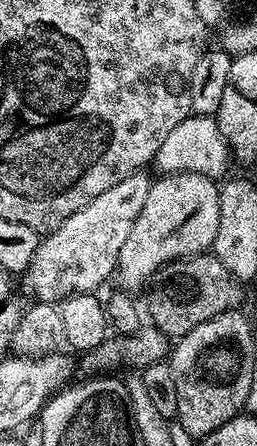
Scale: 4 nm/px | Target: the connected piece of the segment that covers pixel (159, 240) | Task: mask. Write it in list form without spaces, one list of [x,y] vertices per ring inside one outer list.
[[[203,174],[158,175],[150,183],[147,202],[143,202],[143,210],[139,210],[139,218],[135,218],[131,234],[127,234],[127,242],[119,250],[115,276],[121,279],[120,287],[144,289],[163,265],[208,253],[215,242],[215,230],[219,228],[220,193],[218,181]]]

